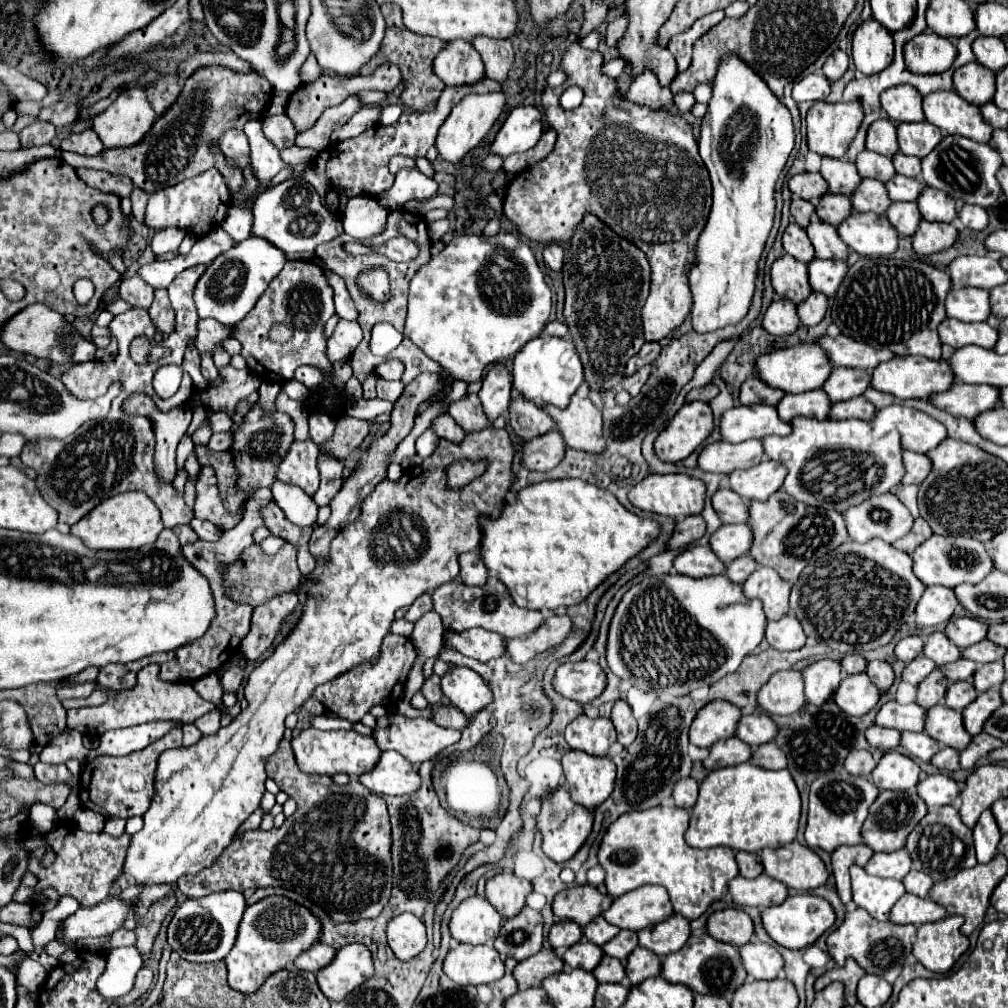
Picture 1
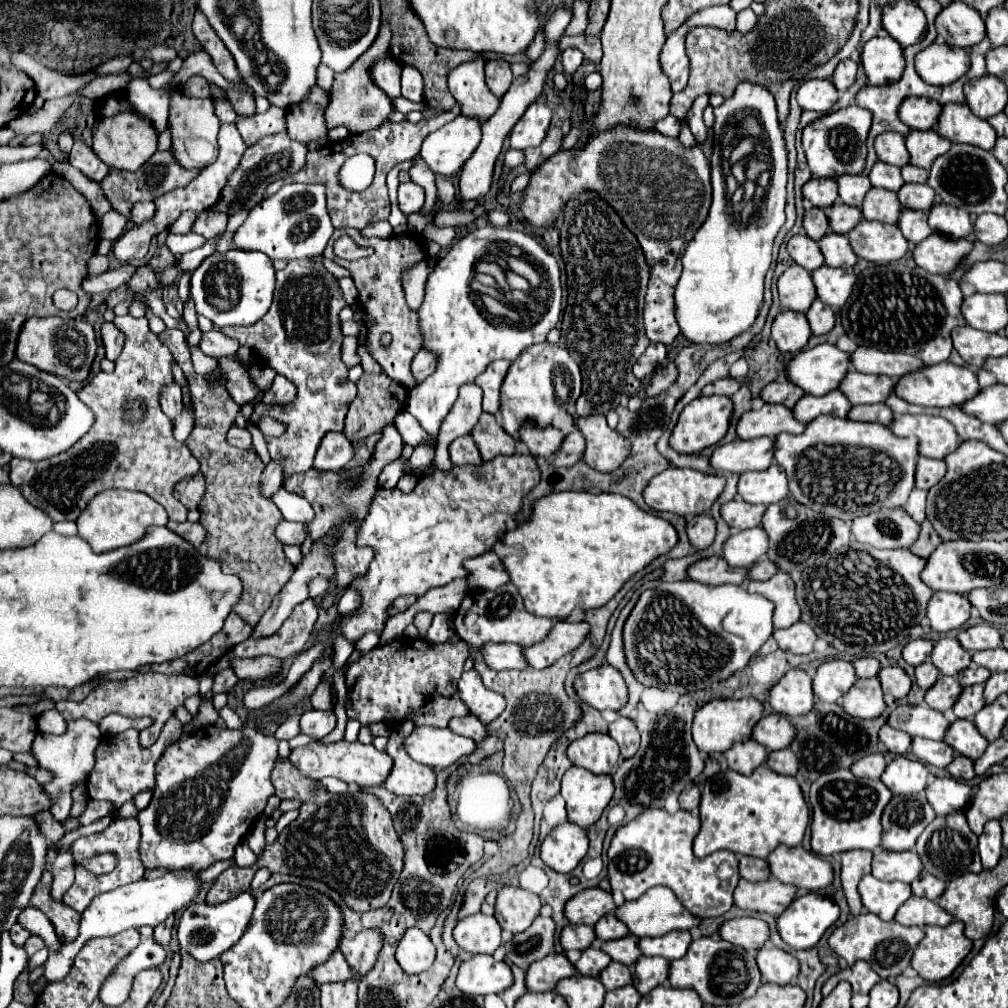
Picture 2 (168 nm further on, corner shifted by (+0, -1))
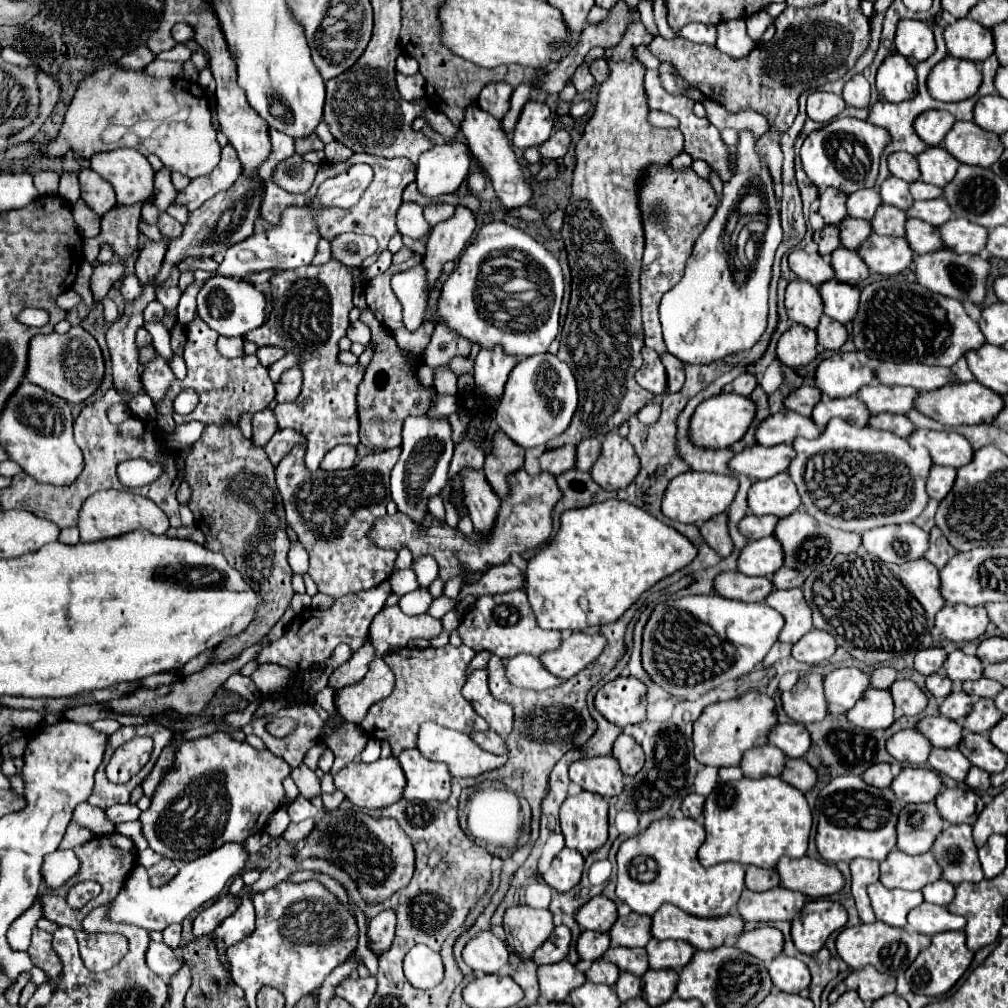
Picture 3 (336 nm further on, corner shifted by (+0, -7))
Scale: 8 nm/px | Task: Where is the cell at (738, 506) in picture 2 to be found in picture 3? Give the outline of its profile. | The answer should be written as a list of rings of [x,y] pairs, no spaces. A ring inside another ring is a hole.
[[[748,514],[740,522],[740,532],[748,540],[760,540],[760,538],[766,538],[766,536],[774,534],[774,528],[776,528],[778,520],[780,518],[776,518],[776,516],[764,516],[764,518],[760,518],[760,516]]]

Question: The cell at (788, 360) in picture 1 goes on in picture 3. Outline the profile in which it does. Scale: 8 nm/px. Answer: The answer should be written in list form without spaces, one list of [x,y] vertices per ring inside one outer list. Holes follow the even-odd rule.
[[[834,354],[816,370],[816,386],[828,398],[848,398],[876,380],[874,368],[864,366],[856,354]]]

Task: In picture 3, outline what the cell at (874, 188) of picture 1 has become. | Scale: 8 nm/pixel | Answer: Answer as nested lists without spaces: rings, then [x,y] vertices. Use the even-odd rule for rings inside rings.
[[[882,204],[880,210],[876,212],[876,218],[872,220],[872,230],[882,236],[904,236],[904,224],[906,224],[906,214],[902,210],[896,210],[894,206]]]

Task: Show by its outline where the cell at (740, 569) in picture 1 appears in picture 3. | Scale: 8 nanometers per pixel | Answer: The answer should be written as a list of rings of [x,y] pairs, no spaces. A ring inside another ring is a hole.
[[[782,566],[772,576],[772,582],[776,582],[776,588],[800,588],[804,584],[804,576],[798,570],[792,570],[788,566]]]

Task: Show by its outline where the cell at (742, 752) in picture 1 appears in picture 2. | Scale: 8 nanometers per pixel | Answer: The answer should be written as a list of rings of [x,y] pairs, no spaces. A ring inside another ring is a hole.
[[[746,740],[746,742],[732,744],[732,748],[728,748],[724,752],[724,758],[726,758],[730,770],[736,770],[740,774],[752,774],[754,768],[758,768],[760,764],[766,762],[768,752],[758,742]]]

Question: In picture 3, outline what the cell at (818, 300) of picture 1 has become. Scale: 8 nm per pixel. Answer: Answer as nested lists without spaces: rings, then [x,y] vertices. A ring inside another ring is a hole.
[[[822,316],[816,334],[818,334],[820,348],[832,350],[832,352],[838,352],[844,346],[844,342],[848,340],[846,326],[836,322],[836,320],[832,320],[832,318],[828,318],[828,316]]]

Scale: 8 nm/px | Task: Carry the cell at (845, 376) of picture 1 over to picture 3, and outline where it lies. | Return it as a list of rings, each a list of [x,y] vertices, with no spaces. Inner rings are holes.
[[[874,384],[860,390],[858,398],[868,406],[872,414],[908,414],[910,410],[914,410],[914,400],[918,398],[918,394],[920,392],[914,388]]]

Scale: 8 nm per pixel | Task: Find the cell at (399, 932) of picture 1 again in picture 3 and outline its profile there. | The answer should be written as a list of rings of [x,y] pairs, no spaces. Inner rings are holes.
[[[416,944],[404,958],[404,974],[414,988],[434,988],[444,978],[442,956],[424,944]]]

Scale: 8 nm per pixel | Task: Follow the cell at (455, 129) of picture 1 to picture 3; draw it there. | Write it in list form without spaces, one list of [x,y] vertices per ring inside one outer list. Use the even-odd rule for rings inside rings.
[[[448,142],[424,152],[416,166],[416,186],[420,194],[436,198],[454,194],[466,180],[470,168],[470,152],[460,142]]]

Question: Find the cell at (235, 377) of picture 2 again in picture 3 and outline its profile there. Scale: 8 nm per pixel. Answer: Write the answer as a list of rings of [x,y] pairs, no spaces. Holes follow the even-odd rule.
[[[194,316],[194,320],[186,326],[186,344],[184,344],[184,362],[188,370],[186,378],[174,380],[170,384],[170,388],[166,390],[166,396],[160,402],[156,402],[158,414],[172,414],[172,402],[182,388],[196,388],[200,396],[200,404],[188,416],[174,414],[176,424],[198,420],[202,424],[238,426],[238,420],[242,414],[246,412],[258,414],[264,408],[268,408],[268,404],[274,400],[274,394],[276,394],[274,382],[268,376],[268,370],[260,364],[256,356],[240,356],[236,360],[222,358],[216,350],[216,340],[218,340],[218,334],[212,328],[208,328],[198,316]]]

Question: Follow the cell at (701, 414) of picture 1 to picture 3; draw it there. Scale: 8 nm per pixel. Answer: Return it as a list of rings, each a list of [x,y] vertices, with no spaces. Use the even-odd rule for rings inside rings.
[[[718,394],[714,398],[708,398],[702,404],[698,404],[698,408],[696,408],[696,412],[694,412],[692,420],[690,420],[692,442],[696,446],[702,446],[702,448],[726,448],[726,446],[732,446],[734,442],[742,440],[742,436],[750,428],[754,416],[756,416],[756,404],[746,396]]]

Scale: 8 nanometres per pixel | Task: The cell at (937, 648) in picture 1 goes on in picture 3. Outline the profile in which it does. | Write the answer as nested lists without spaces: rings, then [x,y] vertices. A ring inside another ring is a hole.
[[[954,650],[944,662],[944,672],[954,682],[976,680],[982,678],[982,662],[976,656],[966,656],[962,650]]]

